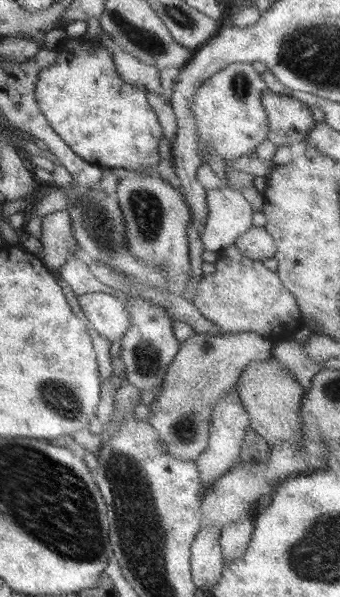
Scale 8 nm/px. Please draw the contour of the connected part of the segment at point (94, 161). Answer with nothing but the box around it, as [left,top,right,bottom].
[35,37,164,169]

